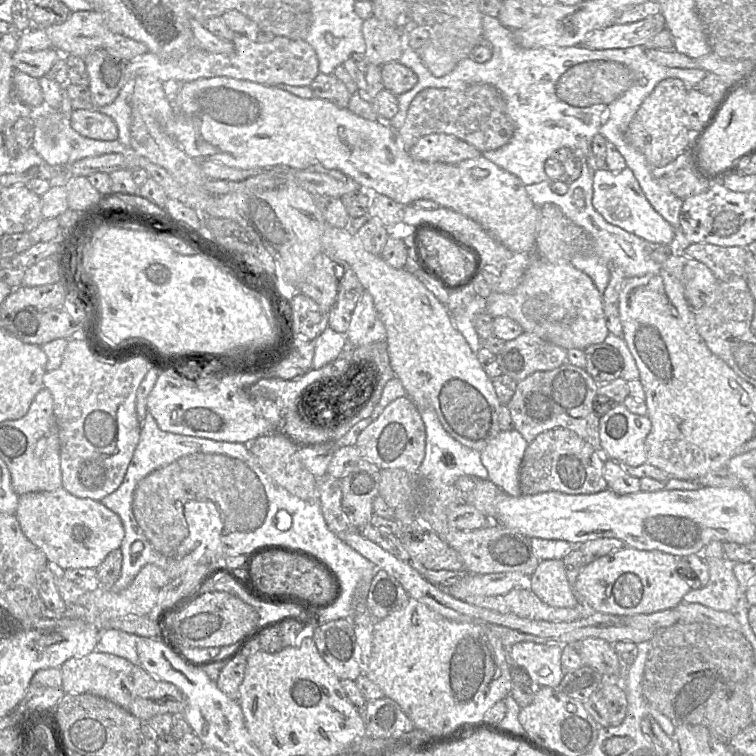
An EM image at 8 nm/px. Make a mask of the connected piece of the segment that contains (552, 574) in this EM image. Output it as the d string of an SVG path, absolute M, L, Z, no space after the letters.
M562 559L541 560L526 586L545 604L558 608L578 606Z

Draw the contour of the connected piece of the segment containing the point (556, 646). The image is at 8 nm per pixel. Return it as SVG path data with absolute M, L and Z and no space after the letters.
M531 641L519 642L512 645L507 648L510 662L510 673L512 666L520 667L526 670L534 687L548 686L551 688L557 688L564 676L561 666L563 646L563 644L558 642L535 643Z

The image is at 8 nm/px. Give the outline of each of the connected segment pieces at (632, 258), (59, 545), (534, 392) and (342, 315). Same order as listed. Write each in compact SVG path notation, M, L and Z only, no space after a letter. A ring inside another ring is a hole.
M589 151L588 162L586 161L585 165L583 165L582 163L582 173L580 177L577 178L575 181L573 181L569 185L569 189L566 194L558 195L554 193L551 189L551 181L549 180L546 180L537 184L526 185L525 188L531 200L534 202L536 206L541 207L547 203L555 204L556 206L560 208L562 213L569 220L571 220L575 225L583 228L590 235L590 237L593 240L593 252L590 253L590 255L576 255L570 259L570 263L575 268L587 274L592 279L593 283L595 284L599 292L603 294L609 284L611 268L620 268L624 272L627 278L641 277L648 273L655 273L659 271L661 268L660 268L660 265L657 264L651 258L651 251L653 250L653 248L655 248L655 246L669 246L669 245L658 245L658 244L651 243L649 241L644 240L643 238L640 238L639 236L636 236L635 234L632 234L630 232L623 230L620 227L617 227L615 225L608 223L603 218L603 216L599 212L596 211L596 209L593 207L593 204L592 204L594 172L595 172L594 156L591 154L591 151ZM577 188L582 189L585 194L585 205L583 207L578 207L575 204L574 191Z
M64 488L19 496L15 516L25 536L62 569L97 568L106 556L119 549L124 538L120 517L100 501L78 498Z
M570 364L554 370L540 371L517 383L515 393L507 404L514 430L530 444L539 434L566 428L575 432L595 450L601 451L599 436L600 417L595 414L593 402L599 384L583 368Z
M343 264L344 273L339 279L336 301L329 312L328 327L340 334L348 331L352 313L364 288L354 271Z

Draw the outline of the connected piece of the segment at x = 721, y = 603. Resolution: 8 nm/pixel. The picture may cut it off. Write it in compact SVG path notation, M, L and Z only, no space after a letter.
M726 558L704 559L709 567L709 582L706 586L689 591L683 602L699 603L718 611L732 612L742 590Z

